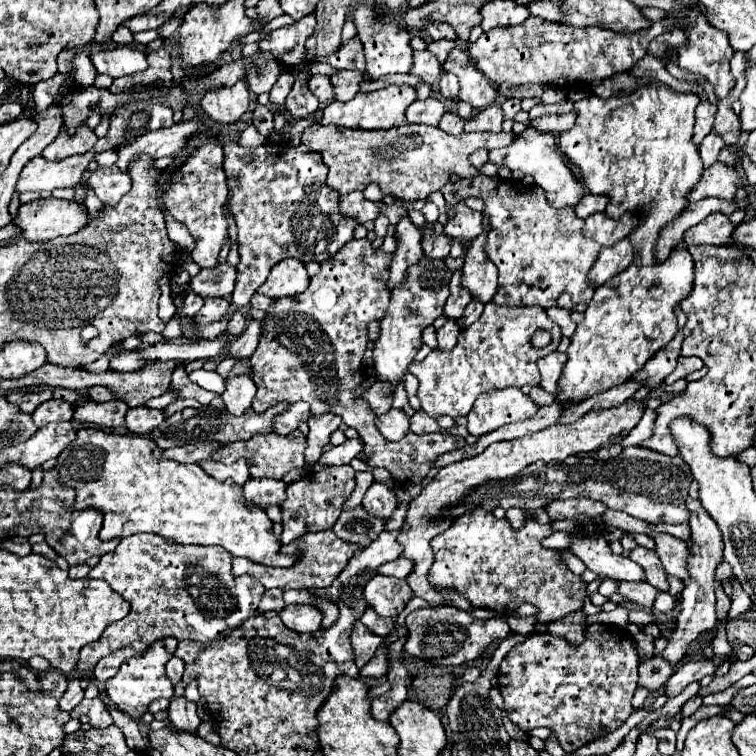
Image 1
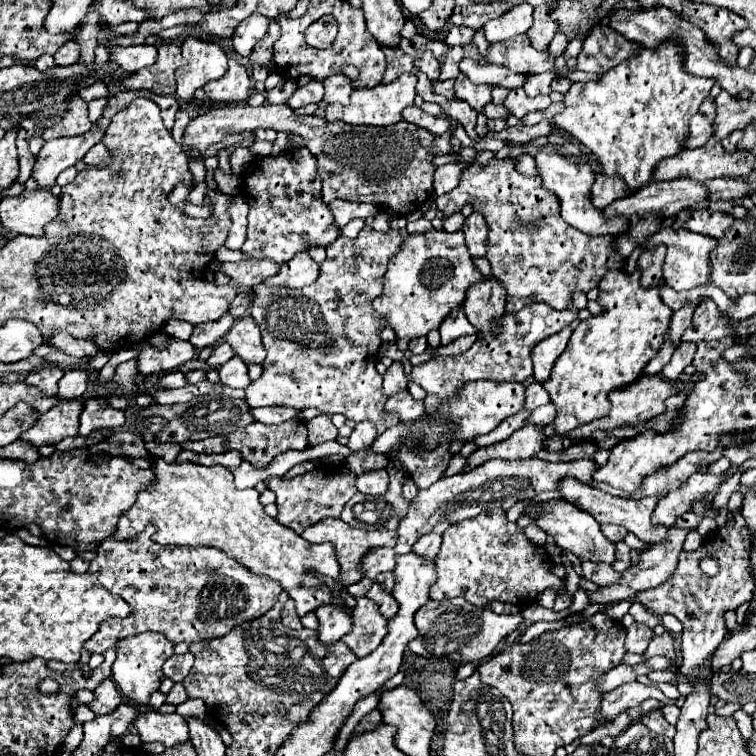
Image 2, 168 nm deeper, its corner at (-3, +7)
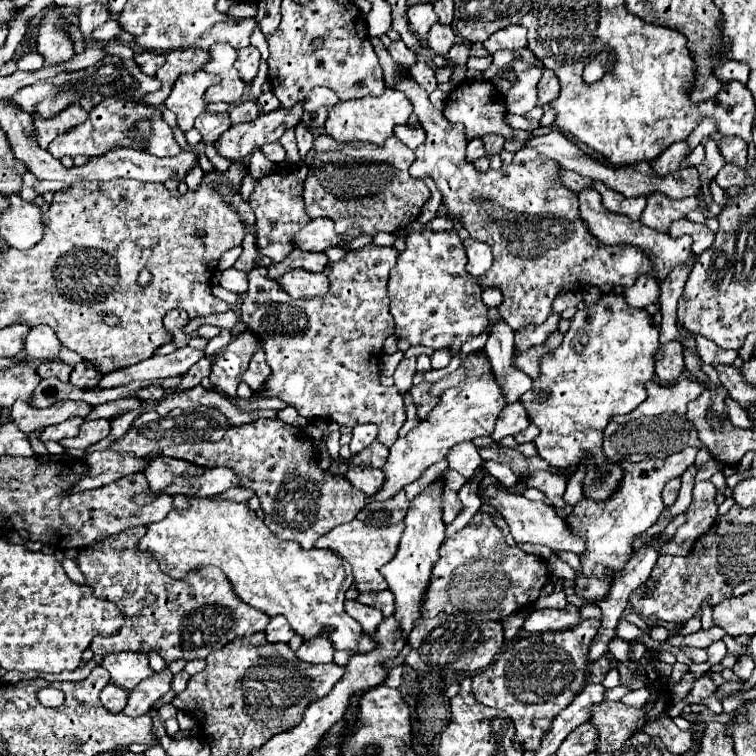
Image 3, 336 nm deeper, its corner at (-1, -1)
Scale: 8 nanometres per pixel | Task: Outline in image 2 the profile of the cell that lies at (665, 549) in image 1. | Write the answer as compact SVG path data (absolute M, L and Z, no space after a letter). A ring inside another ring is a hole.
M565 478L561 482L561 496L579 506L581 510L589 512L599 524L605 524L605 522L611 522L611 524L621 524L625 526L629 532L633 532L639 540L647 542L647 544L665 544L667 542L667 536L669 536L669 528L667 526L655 526L651 522L651 514L653 514L653 508L657 504L657 500L661 496L649 496L649 498L641 498L641 500L633 500L633 498L619 498L619 496L611 496L607 492L601 492L589 484L583 484L575 478Z

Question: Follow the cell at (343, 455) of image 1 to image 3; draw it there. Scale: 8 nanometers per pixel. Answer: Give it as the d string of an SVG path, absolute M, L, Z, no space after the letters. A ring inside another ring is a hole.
M361 424L361 426L355 426L353 428L353 440L351 440L351 452L357 454L361 452L363 448L367 448L373 440L377 438L377 426L373 424Z

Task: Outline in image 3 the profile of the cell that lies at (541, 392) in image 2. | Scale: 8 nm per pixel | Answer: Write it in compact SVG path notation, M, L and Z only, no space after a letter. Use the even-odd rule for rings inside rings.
M521 402L509 404L505 406L505 410L501 412L501 418L497 418L497 426L491 434L491 438L495 442L499 442L505 436L515 436L517 432L525 430L529 426L529 416L525 414L525 408L521 406Z

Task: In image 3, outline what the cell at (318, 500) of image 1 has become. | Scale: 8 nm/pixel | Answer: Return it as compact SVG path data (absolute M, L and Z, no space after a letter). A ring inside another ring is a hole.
M257 418L255 422L229 428L219 442L167 446L163 450L163 456L187 460L191 464L205 468L211 466L231 468L241 480L239 486L251 488L259 498L261 508L265 512L265 526L277 538L299 542L303 548L313 548L317 538L321 538L335 526L349 522L365 506L365 494L353 488L345 476L331 474L329 470L321 468L315 470L318 461L313 450L311 439L302 429L288 425L278 418ZM287 478L291 478L289 488L281 488ZM293 478L297 484L291 484ZM313 486L317 488L317 498Z

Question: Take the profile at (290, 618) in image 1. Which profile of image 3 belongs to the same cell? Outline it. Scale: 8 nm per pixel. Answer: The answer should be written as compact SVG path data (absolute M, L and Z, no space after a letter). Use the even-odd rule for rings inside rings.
M275 616L265 628L265 640L271 642L271 644L277 644L277 642L285 642L287 644L291 640L291 636L293 636L293 630L287 624L287 620L281 618L281 616Z

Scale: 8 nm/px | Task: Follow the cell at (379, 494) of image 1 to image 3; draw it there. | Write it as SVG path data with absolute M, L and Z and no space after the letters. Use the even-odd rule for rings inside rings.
M349 466L345 472L345 478L359 490L363 490L367 496L375 494L385 480L385 474L379 468L373 466Z

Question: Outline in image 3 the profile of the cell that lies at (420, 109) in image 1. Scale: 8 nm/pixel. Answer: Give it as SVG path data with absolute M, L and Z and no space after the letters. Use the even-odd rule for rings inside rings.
M397 126L397 130L393 130L393 134L395 134L405 146L409 146L409 148L413 148L413 150L425 142L425 132L423 132L421 126L417 126L417 128Z

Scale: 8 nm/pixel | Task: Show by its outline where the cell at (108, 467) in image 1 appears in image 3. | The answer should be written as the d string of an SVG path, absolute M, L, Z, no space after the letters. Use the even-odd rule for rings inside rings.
M189 496L191 508L189 510L171 510L161 522L149 524L147 534L139 542L141 552L151 552L153 558L159 562L161 570L169 574L171 578L185 578L191 570L197 570L201 566L217 566L223 570L227 580L233 586L233 592L237 598L241 598L245 604L265 612L267 616L285 616L289 626L295 634L299 634L303 640L317 638L321 632L331 628L327 634L335 650L349 650L353 654L367 654L371 652L377 642L371 634L365 634L361 624L353 620L343 610L345 592L353 583L353 573L349 562L333 550L319 550L311 548L305 550L297 546L297 542L283 542L271 530L255 516L253 510L249 510L243 502L219 502L215 504L211 498L195 498Z

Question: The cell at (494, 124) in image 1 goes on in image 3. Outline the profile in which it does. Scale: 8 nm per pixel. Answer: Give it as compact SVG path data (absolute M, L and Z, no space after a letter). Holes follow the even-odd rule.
M483 136L483 144L485 144L485 158L493 158L497 154L501 154L503 150L503 138L501 136Z

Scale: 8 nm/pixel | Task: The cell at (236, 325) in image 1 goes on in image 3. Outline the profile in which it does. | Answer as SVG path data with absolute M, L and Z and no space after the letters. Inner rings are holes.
M259 348L247 368L247 372L243 374L243 382L249 384L249 388L253 392L259 392L259 390L265 390L265 382L269 380L269 374L271 374L271 368L267 366L265 362L265 354L263 350Z

